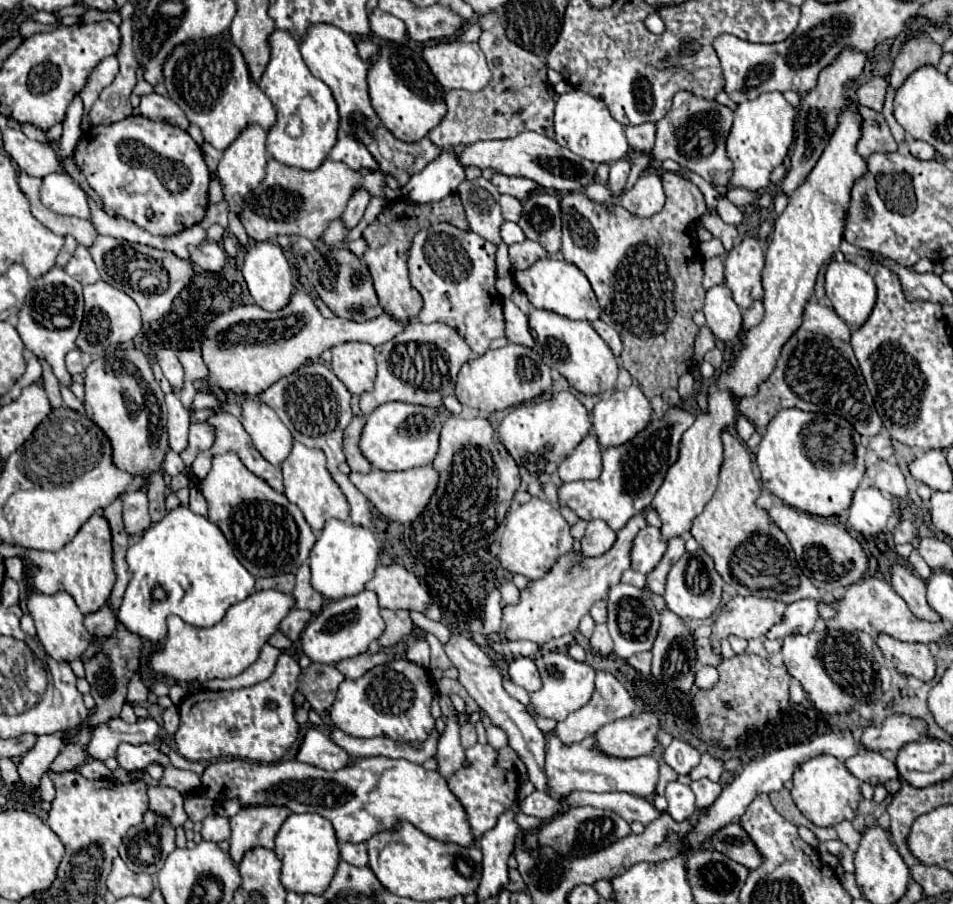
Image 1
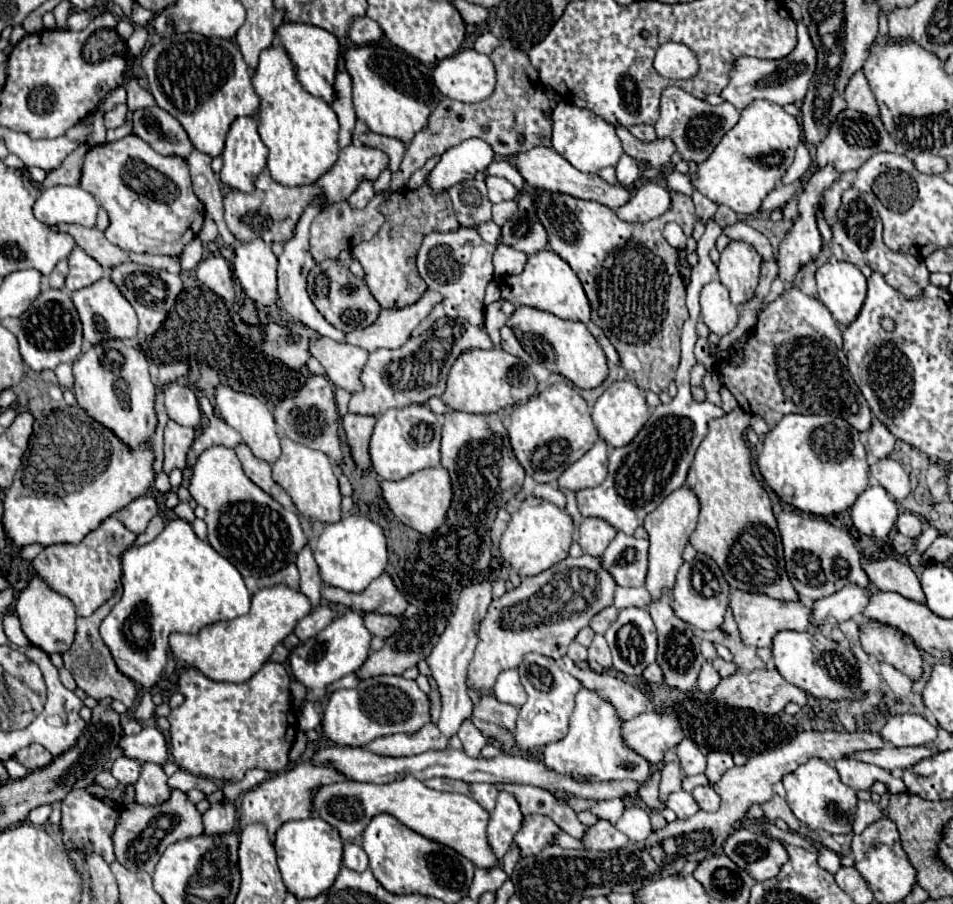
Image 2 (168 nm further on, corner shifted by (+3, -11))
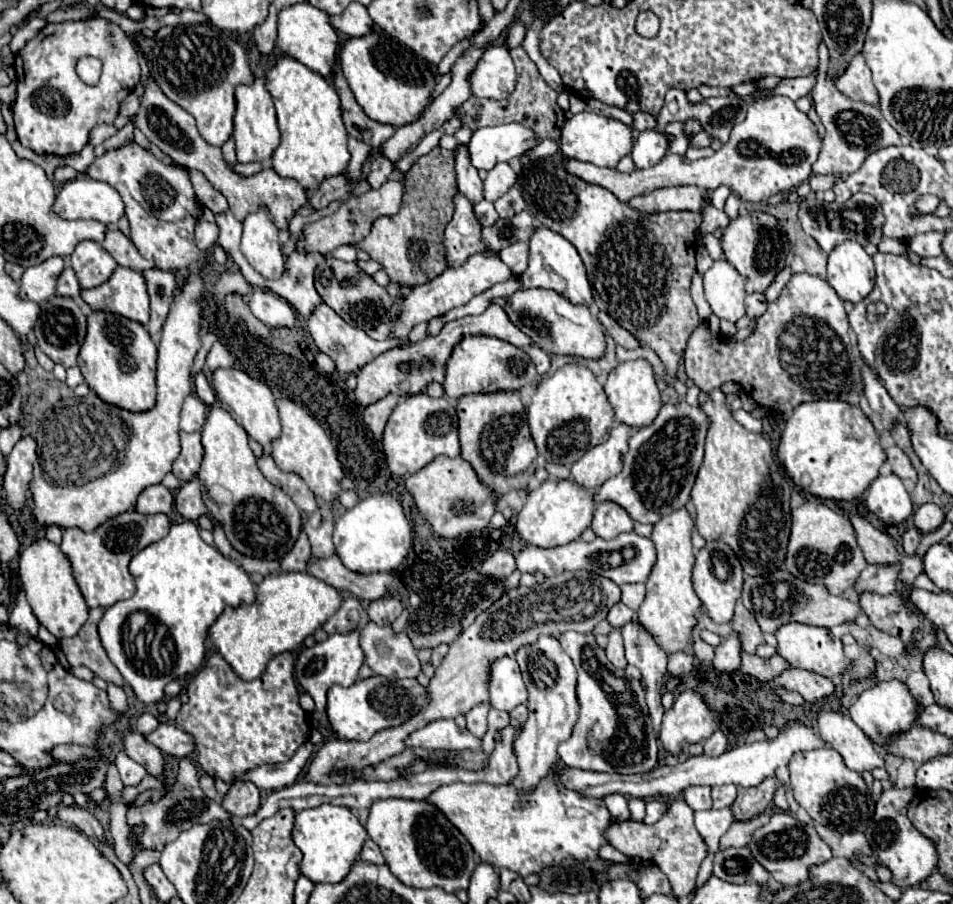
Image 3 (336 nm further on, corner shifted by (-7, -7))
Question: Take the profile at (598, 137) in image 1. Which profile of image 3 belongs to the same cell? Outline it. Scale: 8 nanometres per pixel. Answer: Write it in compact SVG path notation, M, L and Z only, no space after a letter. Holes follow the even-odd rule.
M595 112L575 114L561 130L563 156L575 158L581 162L591 162L595 166L615 168L623 156L631 154L631 148L633 148L633 130L619 120L611 120L611 118L605 118Z

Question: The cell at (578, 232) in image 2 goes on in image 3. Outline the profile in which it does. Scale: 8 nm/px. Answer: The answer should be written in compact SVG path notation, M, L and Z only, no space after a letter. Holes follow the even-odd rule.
M559 154L547 158L533 158L521 168L517 184L527 202L527 210L539 224L559 232L577 248L587 268L589 284L607 306L609 316L617 320L623 328L627 328L641 342L641 346L653 348L659 354L661 362L665 364L667 372L675 376L687 346L687 338L693 332L693 328L699 326L699 316L691 300L689 286L695 274L695 236L703 214L701 212L647 214L633 210L629 204L617 200L607 188L587 184L585 180L579 180L577 176L569 174L565 168L561 168L559 160L561 160Z

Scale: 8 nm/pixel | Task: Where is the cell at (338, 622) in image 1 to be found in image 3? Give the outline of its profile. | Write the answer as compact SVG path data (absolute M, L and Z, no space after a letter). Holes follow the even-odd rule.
M351 632L351 634L333 634L329 636L325 642L317 642L313 648L303 648L297 656L295 662L295 682L297 686L311 694L311 698L315 700L317 710L313 712L315 724L319 722L321 712L325 712L325 702L327 702L327 690L333 684L341 684L341 686L351 686L357 680L357 672L363 664L365 656L363 650L359 648L359 632Z

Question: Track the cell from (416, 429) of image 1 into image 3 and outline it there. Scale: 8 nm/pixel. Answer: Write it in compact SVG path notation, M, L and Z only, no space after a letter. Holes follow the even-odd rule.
M425 392L407 396L393 410L385 432L383 432L383 452L387 466L393 474L405 476L415 474L427 466L435 456L459 456L459 430L457 430L457 412L455 406L443 398L431 398Z

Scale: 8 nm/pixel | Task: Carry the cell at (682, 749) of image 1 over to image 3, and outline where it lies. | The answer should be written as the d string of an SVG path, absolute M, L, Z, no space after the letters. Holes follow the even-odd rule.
M719 730L711 738L707 738L703 746L705 746L705 756L721 756L727 750L727 734Z

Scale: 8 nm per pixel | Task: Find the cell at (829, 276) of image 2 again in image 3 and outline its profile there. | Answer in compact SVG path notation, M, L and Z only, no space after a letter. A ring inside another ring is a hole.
M855 240L837 244L827 258L827 282L841 300L859 302L875 286L875 270L871 256Z

